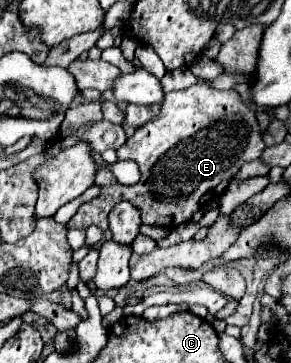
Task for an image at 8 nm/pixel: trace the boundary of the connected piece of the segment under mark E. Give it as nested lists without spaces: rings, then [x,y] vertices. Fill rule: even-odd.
[[[200,81],[188,89],[182,91],[170,91],[166,93],[162,101],[162,111],[156,121],[150,121],[148,125],[140,127],[122,149],[118,149],[118,159],[132,159],[140,167],[140,181],[134,185],[122,185],[116,181],[112,171],[106,165],[98,167],[96,183],[102,185],[102,191],[92,201],[80,205],[76,215],[66,223],[68,229],[86,229],[90,225],[100,227],[102,231],[108,229],[108,213],[110,209],[120,201],[130,201],[142,211],[142,223],[156,223],[166,229],[174,229],[174,225],[182,225],[190,221],[192,211],[196,211],[202,205],[208,205],[214,201],[214,195],[222,195],[232,177],[240,171],[244,163],[256,161],[264,149],[264,143],[260,143],[260,125],[252,109],[246,107],[246,103],[240,99],[236,91],[218,91],[210,85],[210,81]]]

